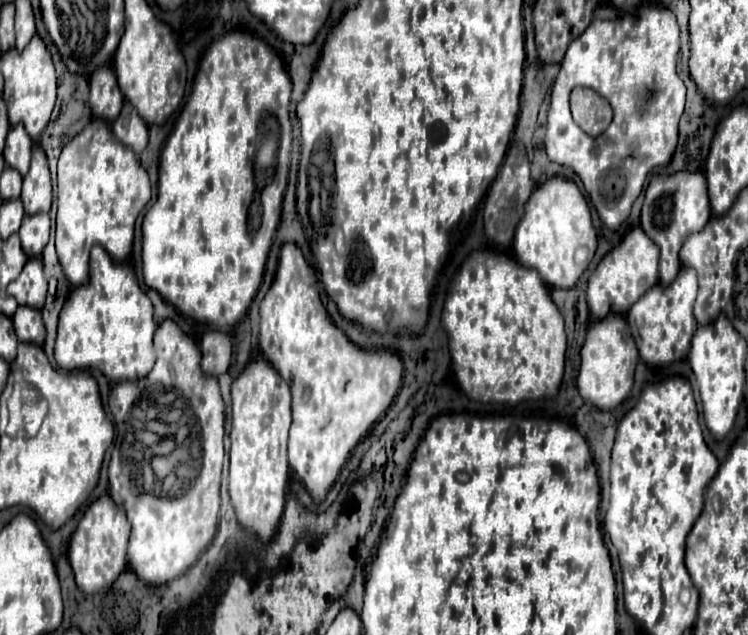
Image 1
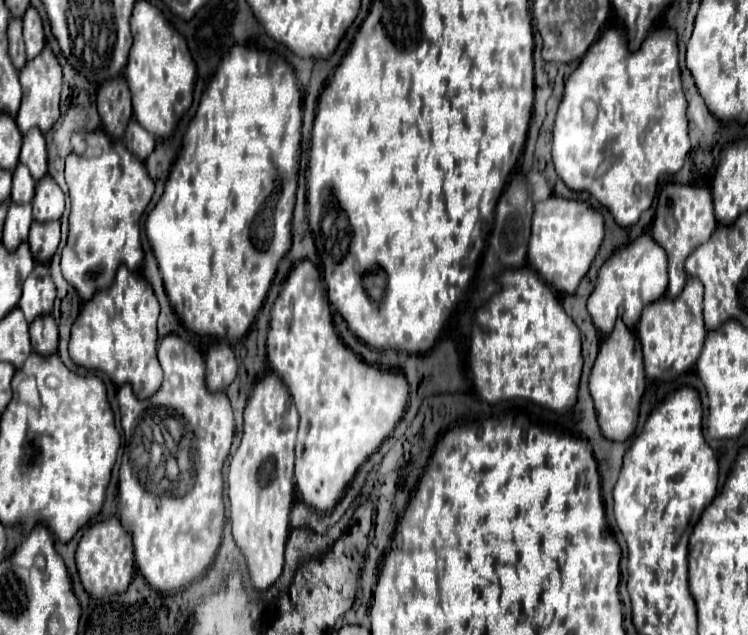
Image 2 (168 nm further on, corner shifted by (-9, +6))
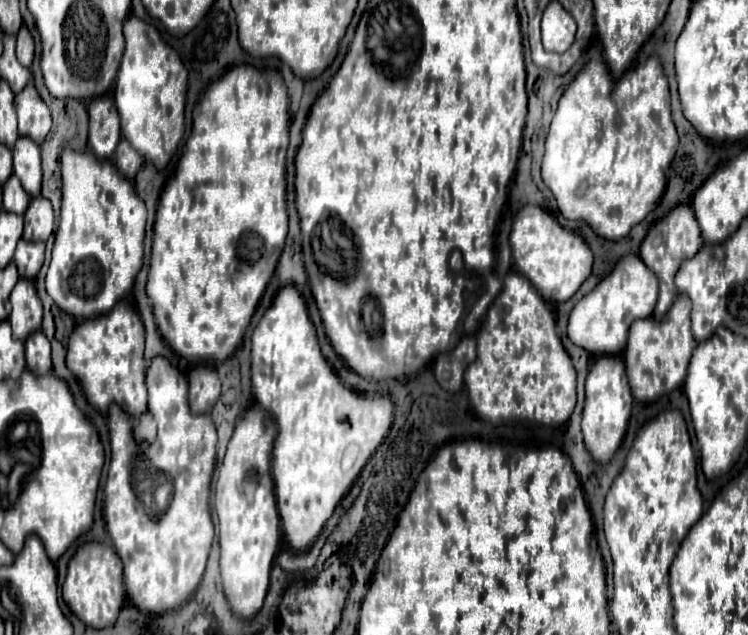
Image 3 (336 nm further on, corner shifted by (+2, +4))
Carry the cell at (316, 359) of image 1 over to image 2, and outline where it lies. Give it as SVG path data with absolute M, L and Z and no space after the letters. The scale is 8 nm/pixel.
M302 260L294 266L278 300L274 302L266 338L266 356L270 370L288 386L300 414L294 466L294 484L298 496L302 496L302 502L312 506L316 512L328 512L340 502L358 468L380 448L380 444L390 436L394 426L404 416L408 402L406 378L400 372L380 372L380 368L368 368L368 364L340 344L340 338L332 326L330 306L324 296L320 272L308 260Z

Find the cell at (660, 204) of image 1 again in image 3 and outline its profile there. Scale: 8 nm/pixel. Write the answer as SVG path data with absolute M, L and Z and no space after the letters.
M683 202L683 204L677 204L665 218L661 218L651 230L649 234L645 236L643 244L641 244L641 250L639 250L639 258L657 274L659 278L659 300L657 300L657 306L655 306L655 312L653 316L657 320L661 320L667 310L671 308L675 296L677 296L677 288L673 284L673 278L675 278L675 272L679 268L679 264L685 260L685 258L691 258L697 254L697 250L701 248L703 244L703 238L701 238L701 230L697 226L697 220L693 218L693 210L691 210L691 204Z

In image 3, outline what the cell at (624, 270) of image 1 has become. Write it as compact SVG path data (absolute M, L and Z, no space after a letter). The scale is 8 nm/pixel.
M637 254L623 256L615 264L611 274L607 274L571 310L571 318L569 318L571 342L585 348L587 352L595 356L623 352L627 344L627 332L629 332L631 322L653 314L653 308L657 302L657 290L659 290L659 282L653 270L649 270L649 266L645 266L645 262L641 262Z

